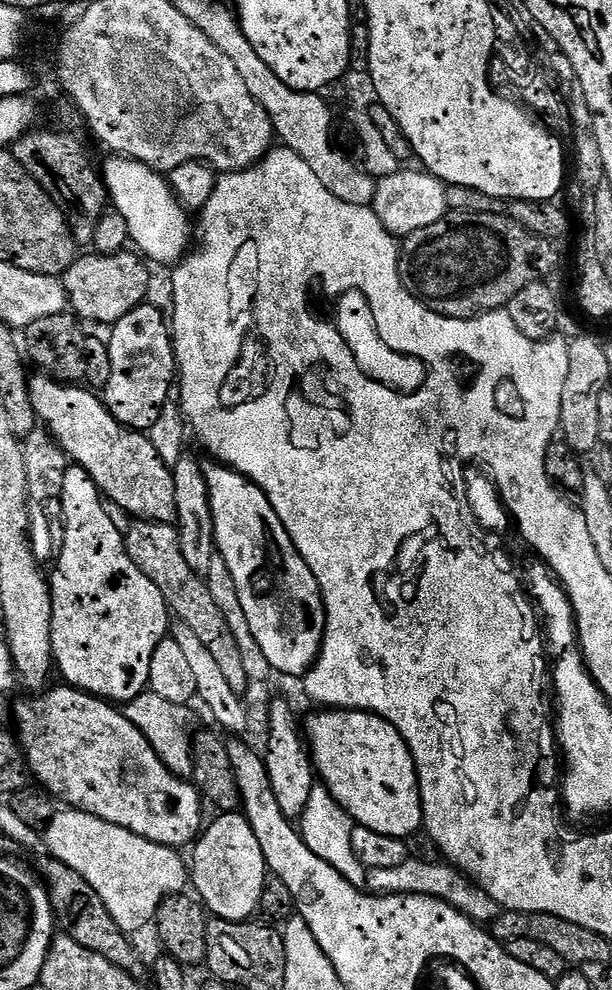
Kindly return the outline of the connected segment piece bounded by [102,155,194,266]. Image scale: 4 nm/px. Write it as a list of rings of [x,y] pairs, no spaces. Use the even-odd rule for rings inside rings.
[[[118,155],[108,159],[112,160],[106,161],[104,168],[102,166],[104,187],[108,190],[111,207],[122,214],[122,218],[126,218],[131,243],[136,243],[141,248],[139,251],[153,265],[172,266],[183,260],[190,248],[188,243],[194,240],[194,224],[188,221],[189,213],[172,195],[167,179],[152,168],[139,164],[137,160],[125,160]]]

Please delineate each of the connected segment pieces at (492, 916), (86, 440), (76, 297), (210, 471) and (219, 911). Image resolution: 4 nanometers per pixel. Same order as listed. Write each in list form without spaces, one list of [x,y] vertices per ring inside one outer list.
[[[409,858],[402,862],[402,866],[394,866],[387,870],[373,868],[367,875],[366,888],[373,896],[429,896],[449,904],[454,910],[458,910],[463,916],[481,926],[491,925],[492,921],[500,917],[502,911],[500,905],[495,904],[490,894],[486,894],[486,890],[482,890],[476,881],[468,879],[459,868],[447,862],[431,864]]]
[[[43,374],[33,375],[28,381],[30,402],[32,409],[36,412],[37,421],[59,444],[69,461],[75,467],[84,470],[96,483],[105,501],[113,500],[122,511],[129,512],[136,520],[150,520],[153,524],[172,524],[176,519],[172,468],[157,456],[149,437],[143,431],[126,428],[119,424],[103,399],[97,393],[95,396],[94,393],[87,392],[87,390],[92,391],[84,386],[61,384],[51,376]]]
[[[125,250],[109,256],[81,255],[66,269],[62,277],[64,292],[68,295],[71,311],[81,321],[89,325],[92,323],[111,326],[118,323],[126,314],[130,314],[130,310],[145,303],[149,265],[139,255],[131,256],[130,252]]]
[[[211,462],[203,465],[204,477],[206,478],[206,486],[208,487],[208,497],[210,498],[210,510],[212,511],[212,539],[216,541],[216,551],[219,559],[224,559],[224,568],[227,574],[232,576],[234,586],[237,593],[242,598],[248,596],[260,596],[260,612],[264,615],[264,624],[268,628],[272,628],[272,648],[270,646],[270,656],[273,661],[288,660],[288,672],[296,678],[303,677],[304,673],[316,663],[317,656],[320,655],[320,644],[324,640],[324,600],[320,597],[320,587],[318,586],[314,574],[310,570],[310,566],[306,566],[306,562],[296,553],[294,542],[290,538],[290,534],[286,534],[286,526],[282,526],[282,522],[278,518],[278,514],[274,514],[274,506],[270,506],[270,502],[266,498],[266,494],[258,485],[246,479],[241,472],[234,472],[231,468],[219,463]]]
[[[221,813],[217,819],[200,834],[195,841],[190,856],[190,884],[198,892],[197,897],[205,909],[215,918],[226,921],[249,921],[259,911],[261,896],[264,893],[265,882],[268,877],[265,855],[262,846],[254,835],[253,827],[243,816],[243,813]]]

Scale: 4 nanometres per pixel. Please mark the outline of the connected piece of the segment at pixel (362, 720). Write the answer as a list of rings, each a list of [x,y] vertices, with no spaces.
[[[320,710],[317,716],[312,716],[308,720],[308,728],[306,724],[306,740],[310,745],[310,759],[314,765],[315,771],[322,779],[328,783],[327,791],[333,800],[352,817],[353,821],[361,828],[369,828],[378,834],[386,834],[387,836],[399,836],[407,838],[415,836],[421,831],[424,823],[424,804],[420,800],[420,779],[416,773],[416,763],[412,757],[412,751],[408,749],[408,744],[402,738],[402,734],[398,734],[398,730],[390,722],[386,722],[380,716],[375,716],[372,712],[358,712],[355,710]]]

